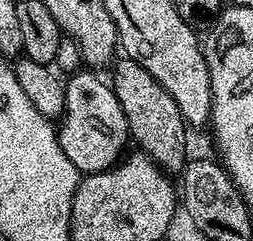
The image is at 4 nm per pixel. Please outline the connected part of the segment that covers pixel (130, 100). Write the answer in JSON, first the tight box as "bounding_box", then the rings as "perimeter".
{"bounding_box":[110,58,189,174],"perimeter":[[[120,58],[111,65],[110,83],[118,102],[122,106],[122,114],[128,123],[128,135],[137,144],[139,151],[155,162],[165,174],[179,174],[189,159],[188,132],[182,114],[178,110],[178,102],[162,90],[158,83],[138,62]]]}

